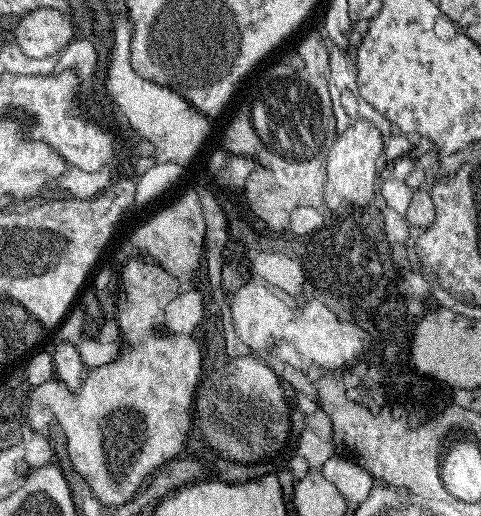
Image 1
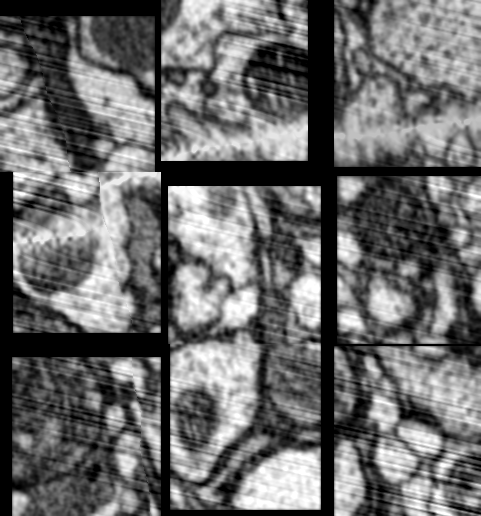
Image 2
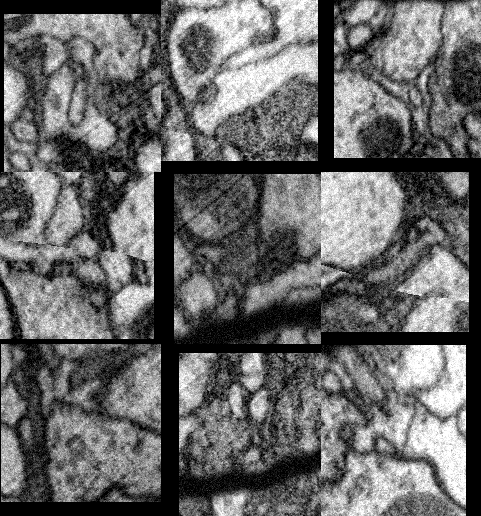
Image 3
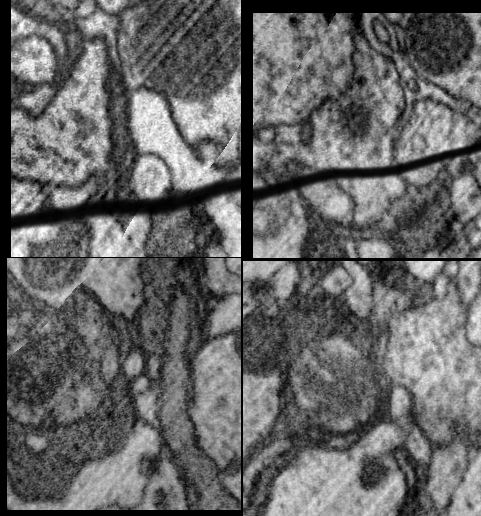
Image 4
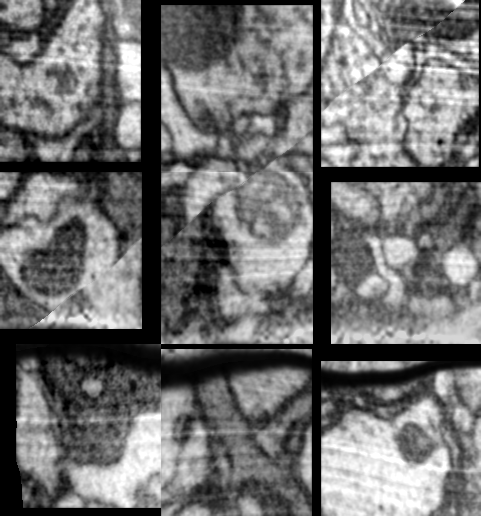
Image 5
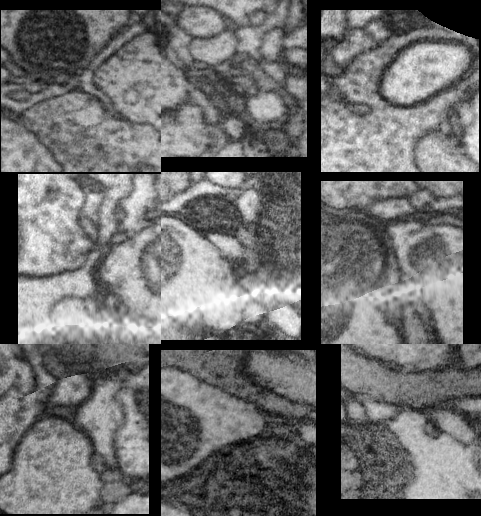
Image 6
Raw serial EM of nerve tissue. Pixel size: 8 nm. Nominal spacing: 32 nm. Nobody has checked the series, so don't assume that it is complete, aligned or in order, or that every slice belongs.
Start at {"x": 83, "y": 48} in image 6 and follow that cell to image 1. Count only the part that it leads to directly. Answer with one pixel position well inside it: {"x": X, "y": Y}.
{"x": 432, "y": 81}

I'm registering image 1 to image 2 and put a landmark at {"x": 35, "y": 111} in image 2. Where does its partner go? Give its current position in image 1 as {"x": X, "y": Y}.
{"x": 70, "y": 78}

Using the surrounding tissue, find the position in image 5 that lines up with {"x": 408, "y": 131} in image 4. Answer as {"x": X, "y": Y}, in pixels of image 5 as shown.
{"x": 417, "y": 90}

